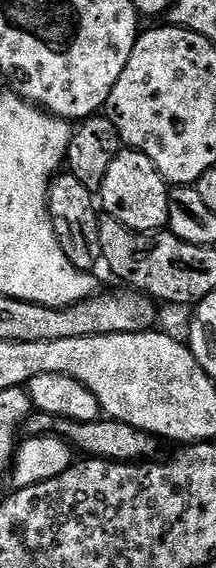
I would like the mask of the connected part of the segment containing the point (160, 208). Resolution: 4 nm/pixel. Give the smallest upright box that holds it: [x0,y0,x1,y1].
[99,148,170,230]

